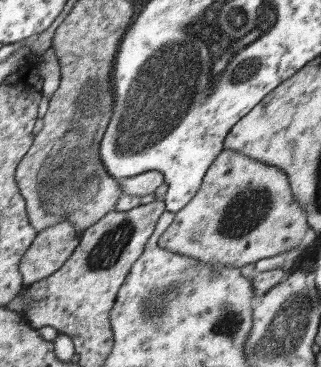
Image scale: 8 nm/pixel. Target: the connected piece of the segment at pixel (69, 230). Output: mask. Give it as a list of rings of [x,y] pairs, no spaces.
[[[61,222],[37,233],[30,250],[19,260],[23,285],[31,285],[59,270],[79,245],[82,235],[71,222]]]

